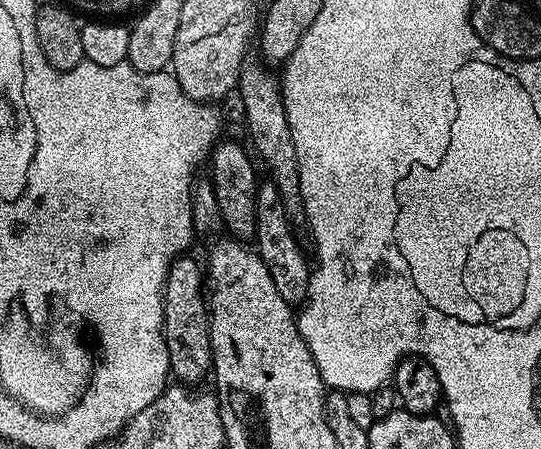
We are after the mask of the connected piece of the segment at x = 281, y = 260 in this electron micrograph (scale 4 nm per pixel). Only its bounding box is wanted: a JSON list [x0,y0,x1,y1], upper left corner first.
[254,179,310,307]

